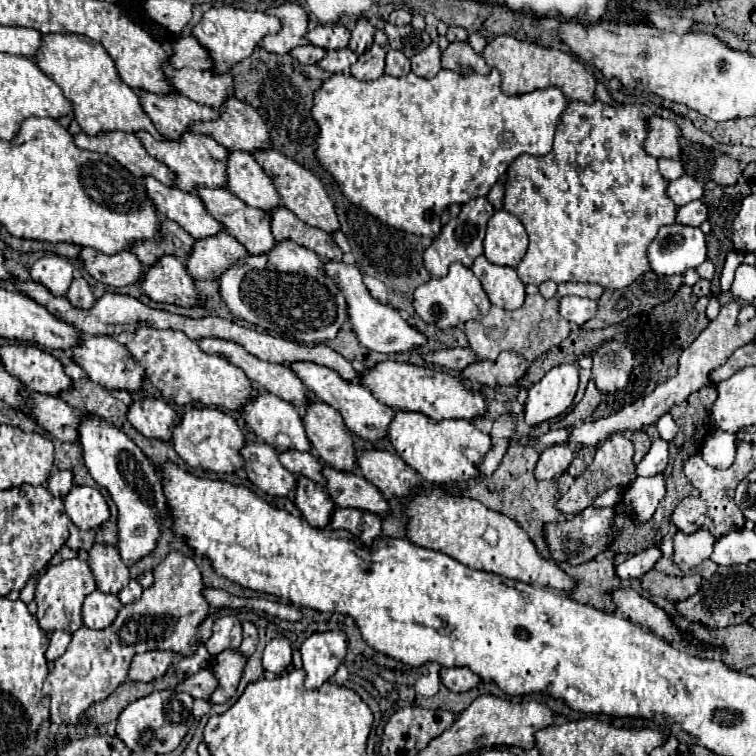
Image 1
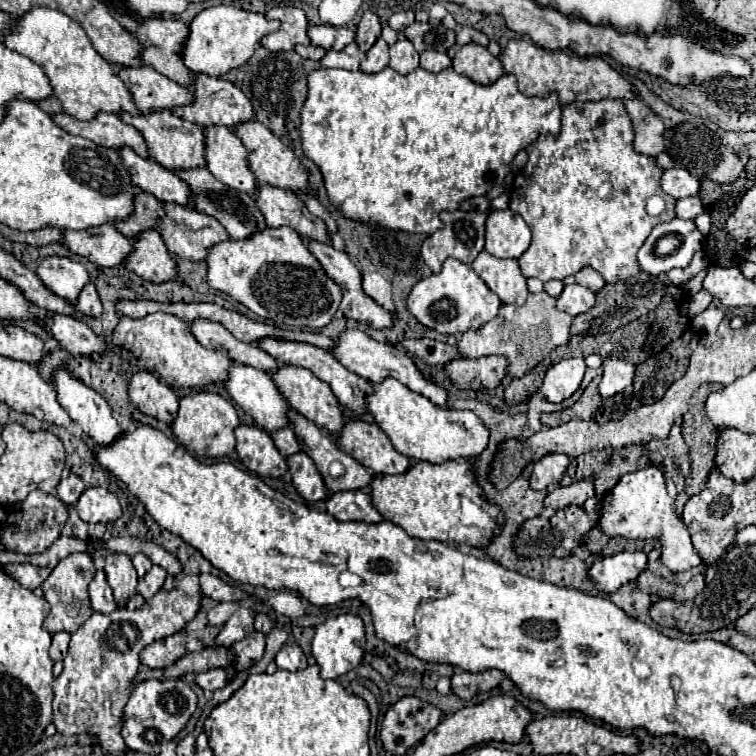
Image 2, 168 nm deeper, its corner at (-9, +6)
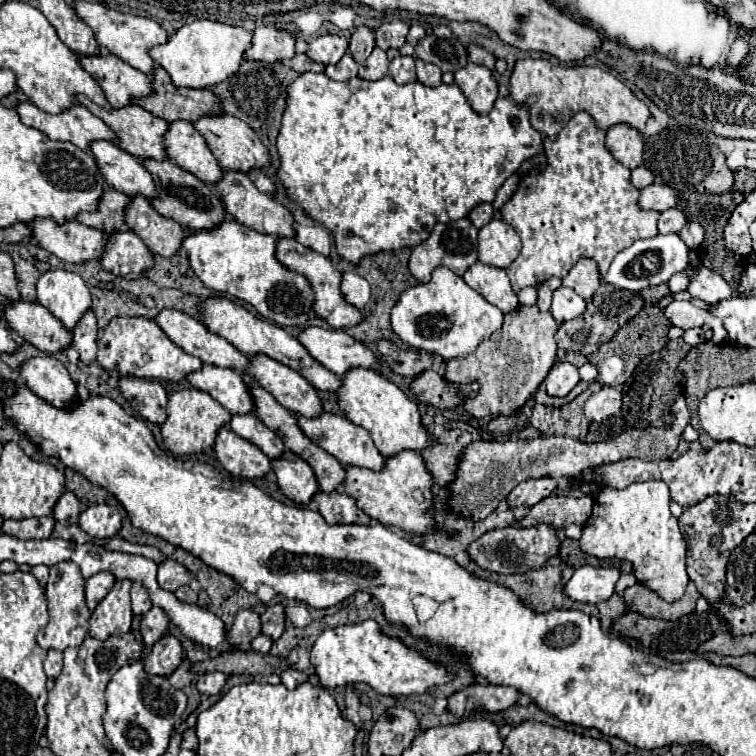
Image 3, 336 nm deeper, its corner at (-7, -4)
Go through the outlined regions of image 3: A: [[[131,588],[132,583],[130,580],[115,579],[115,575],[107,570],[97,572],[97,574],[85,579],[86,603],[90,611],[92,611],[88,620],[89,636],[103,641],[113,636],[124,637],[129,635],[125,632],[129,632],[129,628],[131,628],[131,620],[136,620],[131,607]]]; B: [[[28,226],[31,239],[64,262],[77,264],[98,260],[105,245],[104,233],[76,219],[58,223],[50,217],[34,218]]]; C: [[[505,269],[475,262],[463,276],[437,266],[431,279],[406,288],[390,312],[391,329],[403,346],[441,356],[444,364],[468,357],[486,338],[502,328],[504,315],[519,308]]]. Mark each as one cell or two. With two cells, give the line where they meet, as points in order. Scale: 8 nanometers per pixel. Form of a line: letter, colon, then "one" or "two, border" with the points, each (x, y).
A: two, border (116, 579), (105, 595), (92, 610)
B: one
C: two, border (462, 276), (471, 287), (492, 303), (503, 315)

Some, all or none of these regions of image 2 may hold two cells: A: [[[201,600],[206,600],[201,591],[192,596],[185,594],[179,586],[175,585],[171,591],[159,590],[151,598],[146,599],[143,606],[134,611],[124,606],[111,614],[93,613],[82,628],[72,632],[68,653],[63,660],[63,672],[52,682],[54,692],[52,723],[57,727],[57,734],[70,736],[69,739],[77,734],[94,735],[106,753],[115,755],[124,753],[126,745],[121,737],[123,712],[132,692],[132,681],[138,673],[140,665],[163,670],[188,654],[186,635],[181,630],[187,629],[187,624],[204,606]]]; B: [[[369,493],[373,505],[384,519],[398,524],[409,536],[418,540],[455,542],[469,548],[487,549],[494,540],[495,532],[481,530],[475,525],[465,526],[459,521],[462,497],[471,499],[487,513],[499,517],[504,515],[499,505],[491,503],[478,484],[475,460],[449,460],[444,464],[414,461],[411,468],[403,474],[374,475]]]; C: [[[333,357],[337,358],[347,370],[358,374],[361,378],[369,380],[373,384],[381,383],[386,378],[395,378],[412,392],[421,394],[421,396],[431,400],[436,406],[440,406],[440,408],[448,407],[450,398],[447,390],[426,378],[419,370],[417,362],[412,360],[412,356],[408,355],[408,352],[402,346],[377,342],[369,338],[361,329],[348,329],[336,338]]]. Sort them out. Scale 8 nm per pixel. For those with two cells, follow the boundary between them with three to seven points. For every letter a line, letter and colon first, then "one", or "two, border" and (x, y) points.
A: two, border (180, 631), (157, 639), (147, 645), (139, 653), (140, 664)
B: one
C: one

